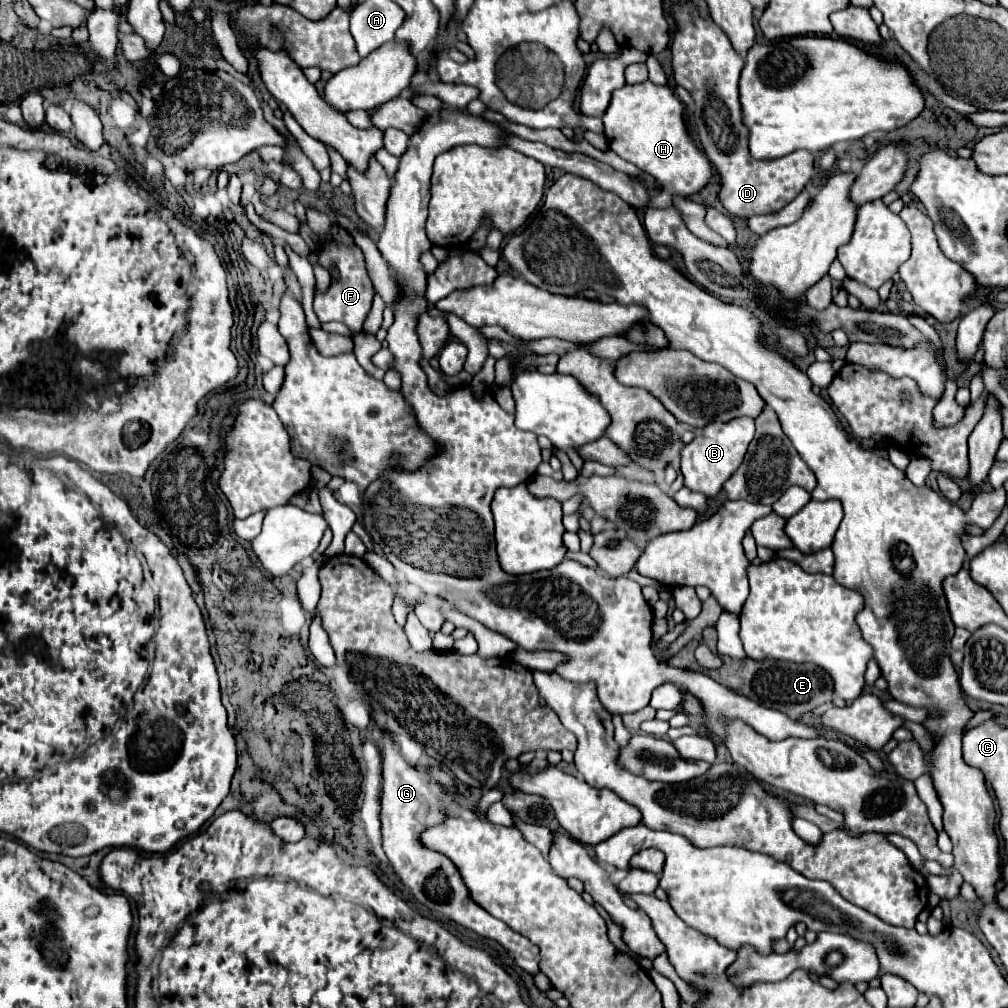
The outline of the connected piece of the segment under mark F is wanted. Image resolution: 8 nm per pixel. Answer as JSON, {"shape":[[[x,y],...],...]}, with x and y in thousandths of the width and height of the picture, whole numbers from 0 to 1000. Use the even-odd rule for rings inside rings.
{"shape":[[[324,240],[318,244],[316,252],[314,252],[314,260],[316,264],[320,264],[322,268],[326,268],[328,272],[328,284],[322,288],[322,290],[316,290],[313,288],[313,296],[311,296],[311,308],[316,315],[316,319],[340,319],[344,321],[352,331],[356,331],[360,325],[360,317],[364,313],[368,307],[368,300],[370,300],[370,294],[372,294],[372,286],[370,286],[370,280],[366,276],[366,270],[362,266],[362,256],[360,256],[360,250],[356,244],[344,244],[344,242],[338,242],[338,240]],[[334,266],[336,270],[336,276],[330,276],[330,268]]]}

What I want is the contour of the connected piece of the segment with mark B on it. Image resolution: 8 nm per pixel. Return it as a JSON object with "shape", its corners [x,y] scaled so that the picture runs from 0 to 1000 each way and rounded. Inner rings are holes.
{"shape":[[[727,415],[723,419],[709,419],[695,425],[689,435],[676,446],[676,468],[680,472],[680,482],[695,488],[699,492],[709,492],[719,476],[733,464],[737,452],[741,448],[743,438],[749,431],[749,417],[747,415]]]}

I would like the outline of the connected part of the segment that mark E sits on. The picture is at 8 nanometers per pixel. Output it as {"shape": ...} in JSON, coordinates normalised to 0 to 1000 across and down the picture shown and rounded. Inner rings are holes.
{"shape":[[[719,653],[719,659],[709,665],[709,675],[717,681],[725,679],[725,683],[737,690],[743,690],[747,694],[753,692],[753,698],[765,698],[765,702],[785,710],[787,714],[793,714],[797,708],[807,706],[811,700],[818,696],[828,694],[826,687],[826,675],[824,671],[809,661],[809,659],[791,659],[791,657],[777,657],[777,655],[731,655],[731,653]]]}

